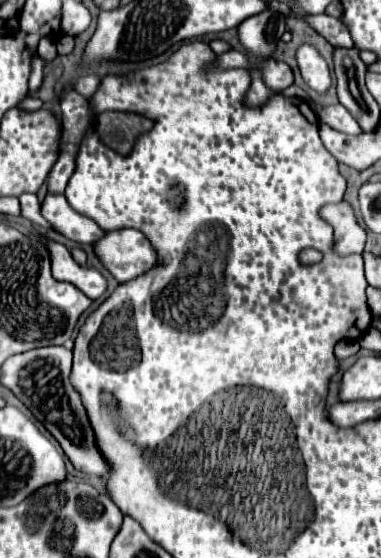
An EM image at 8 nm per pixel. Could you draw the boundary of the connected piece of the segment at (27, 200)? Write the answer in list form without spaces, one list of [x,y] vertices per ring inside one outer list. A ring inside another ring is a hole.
[[[22,194],[20,196],[20,208],[22,208],[22,216],[28,218],[32,224],[38,224],[46,230],[54,230],[40,214],[40,204],[38,204],[38,198],[36,194]]]

